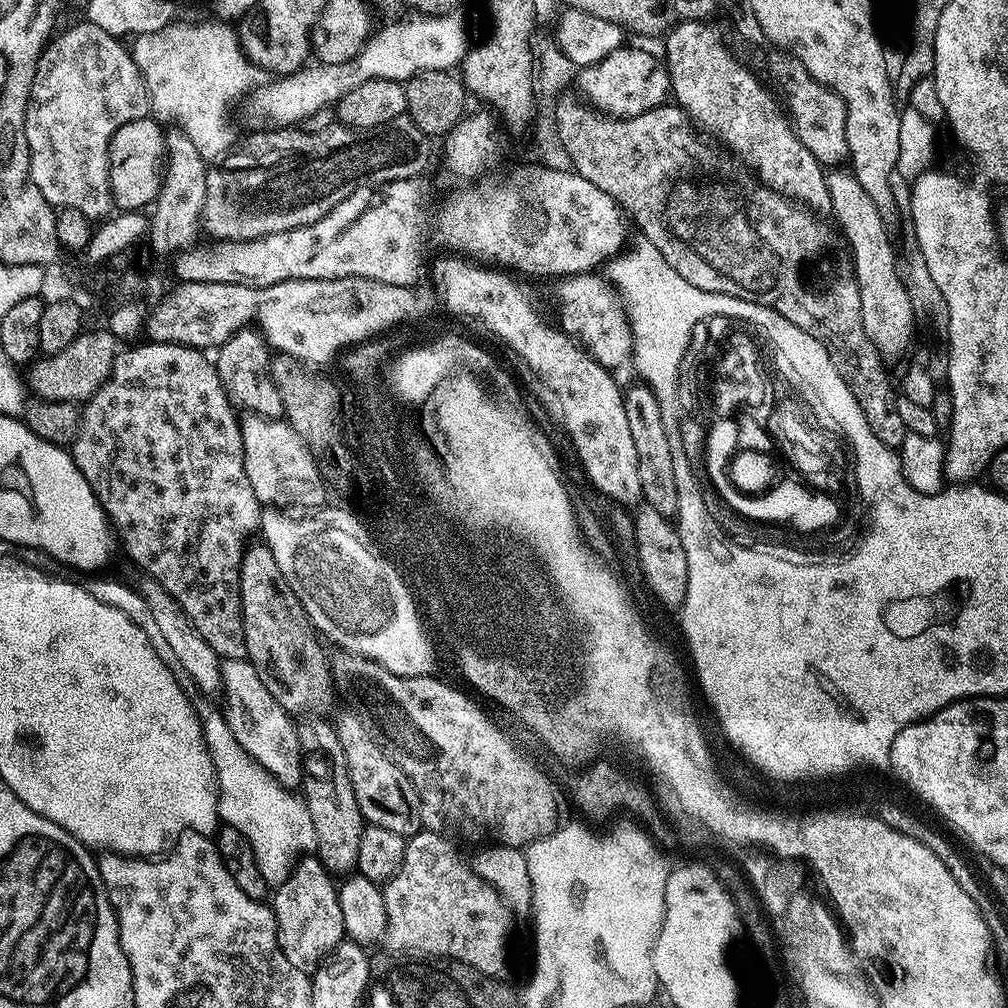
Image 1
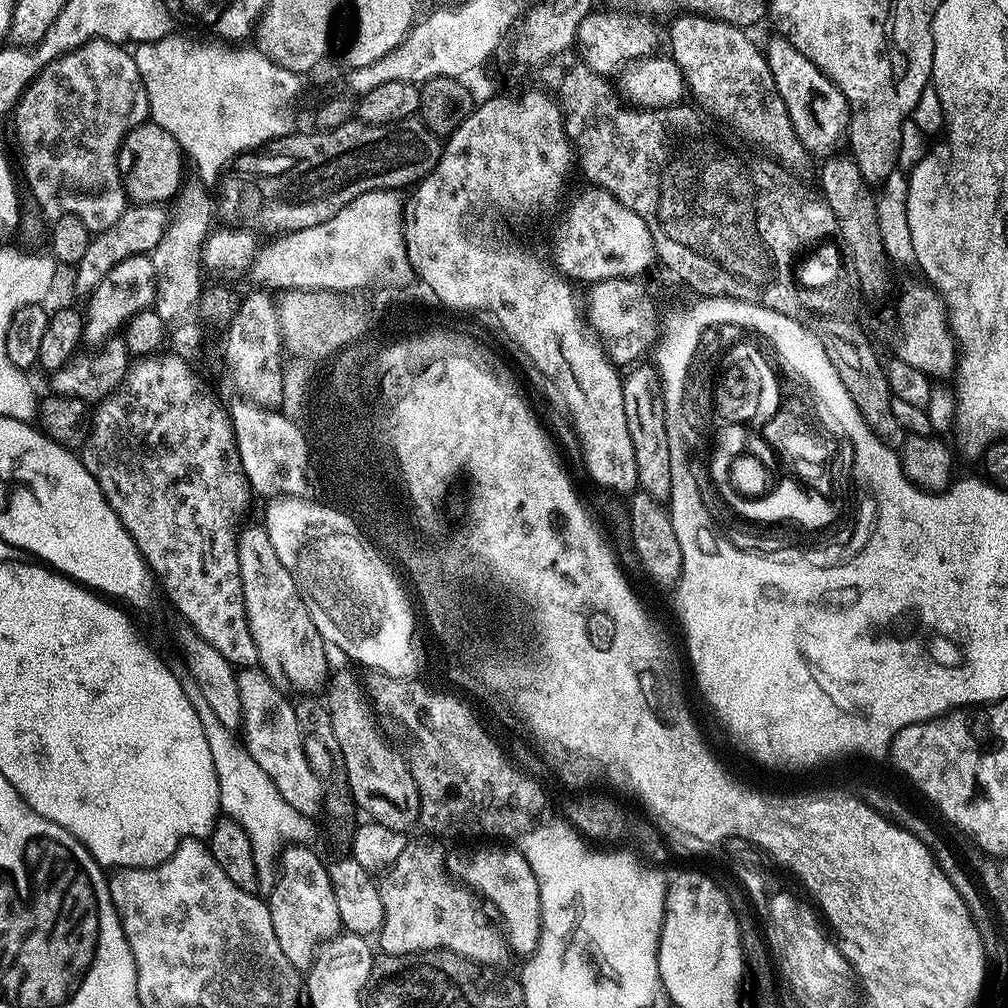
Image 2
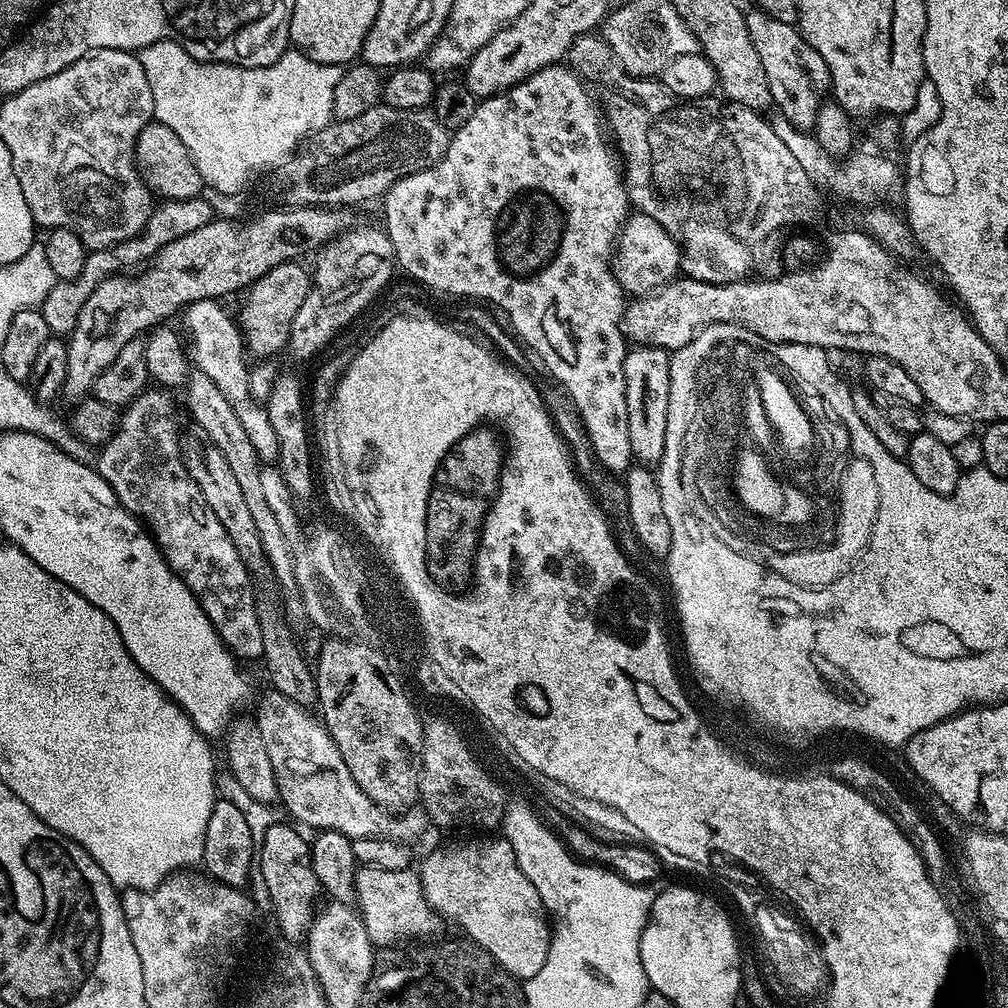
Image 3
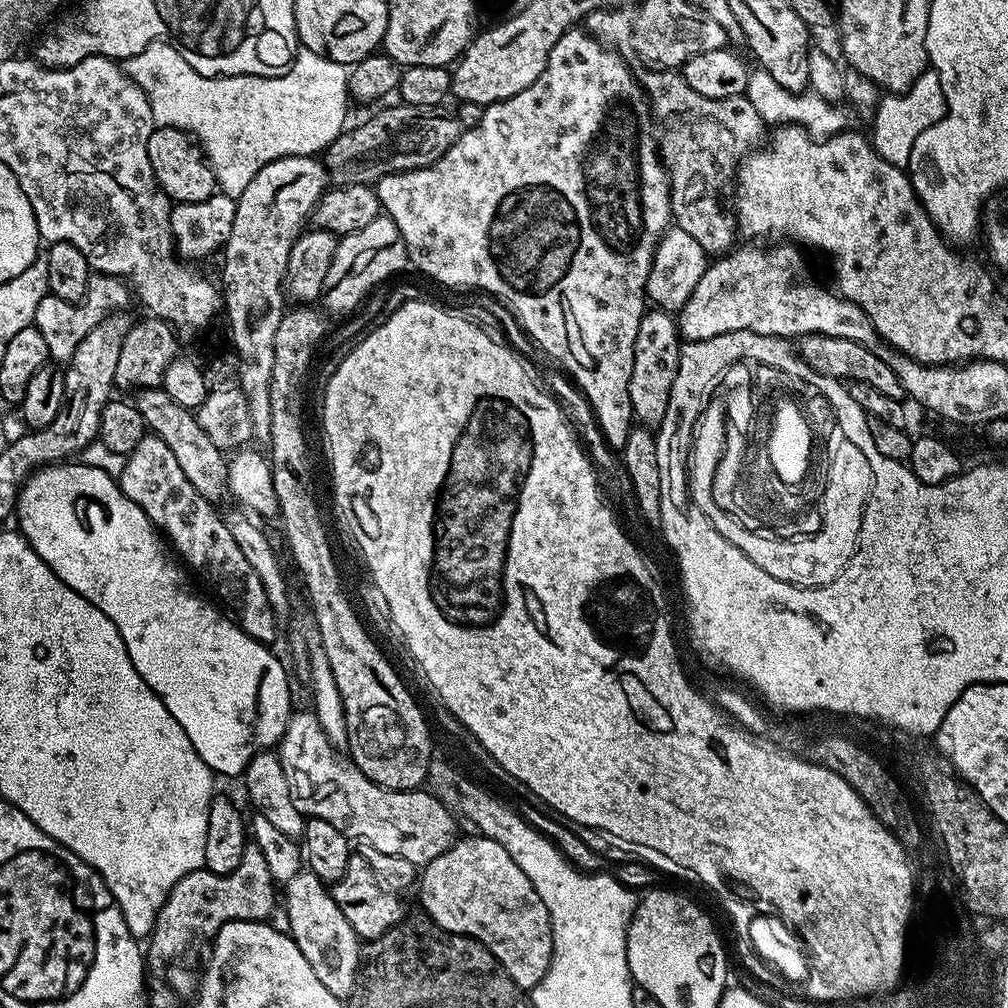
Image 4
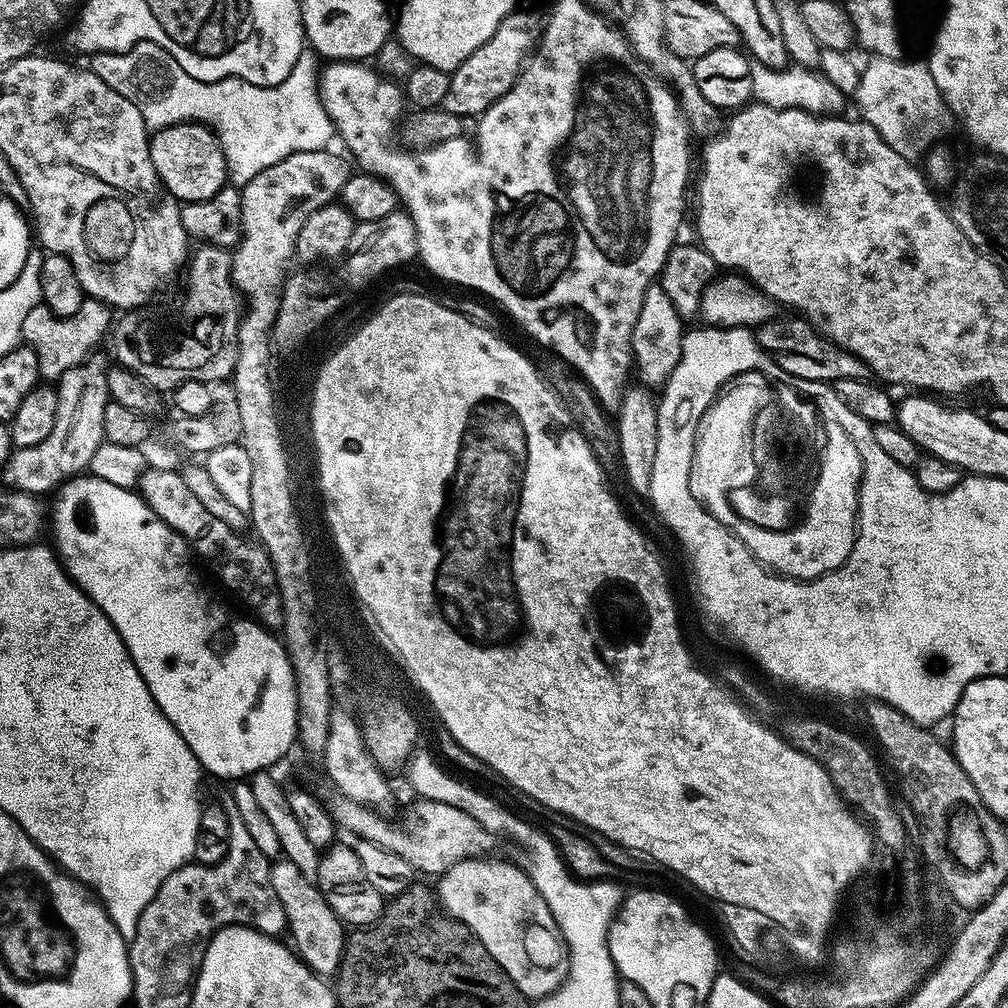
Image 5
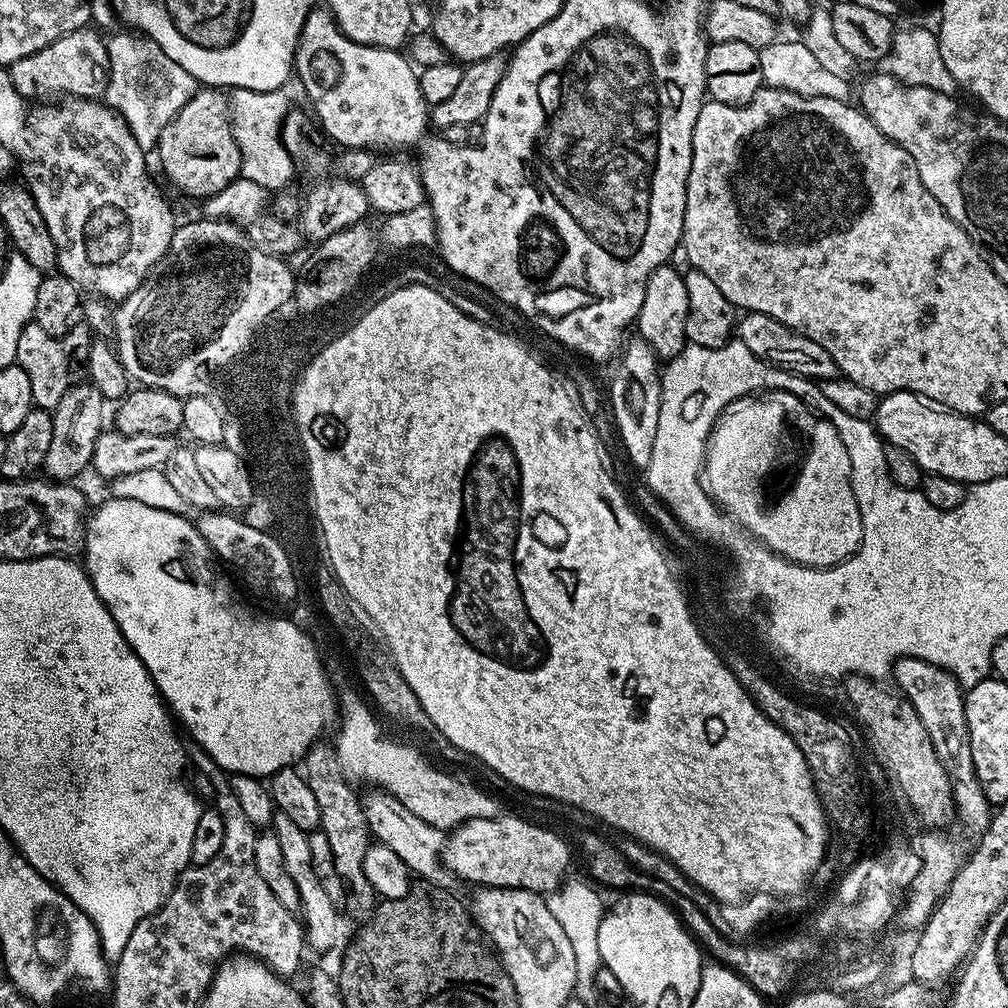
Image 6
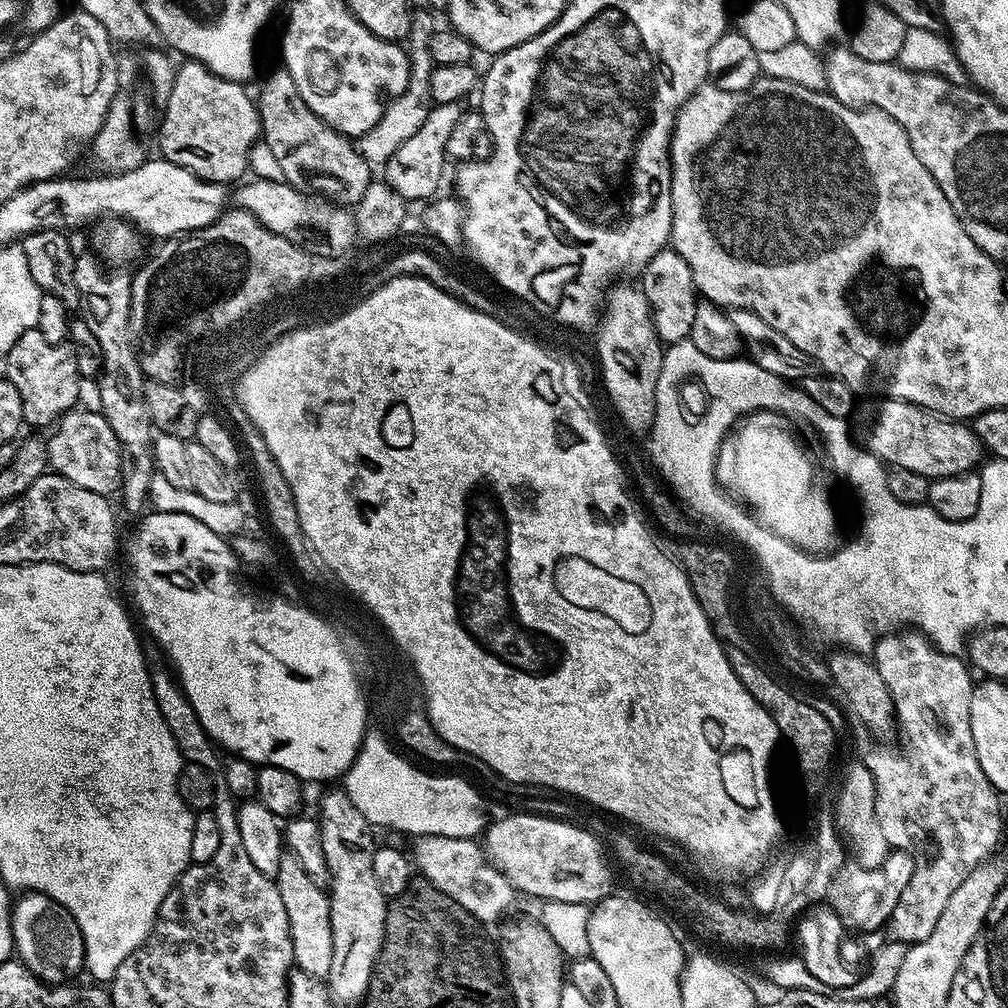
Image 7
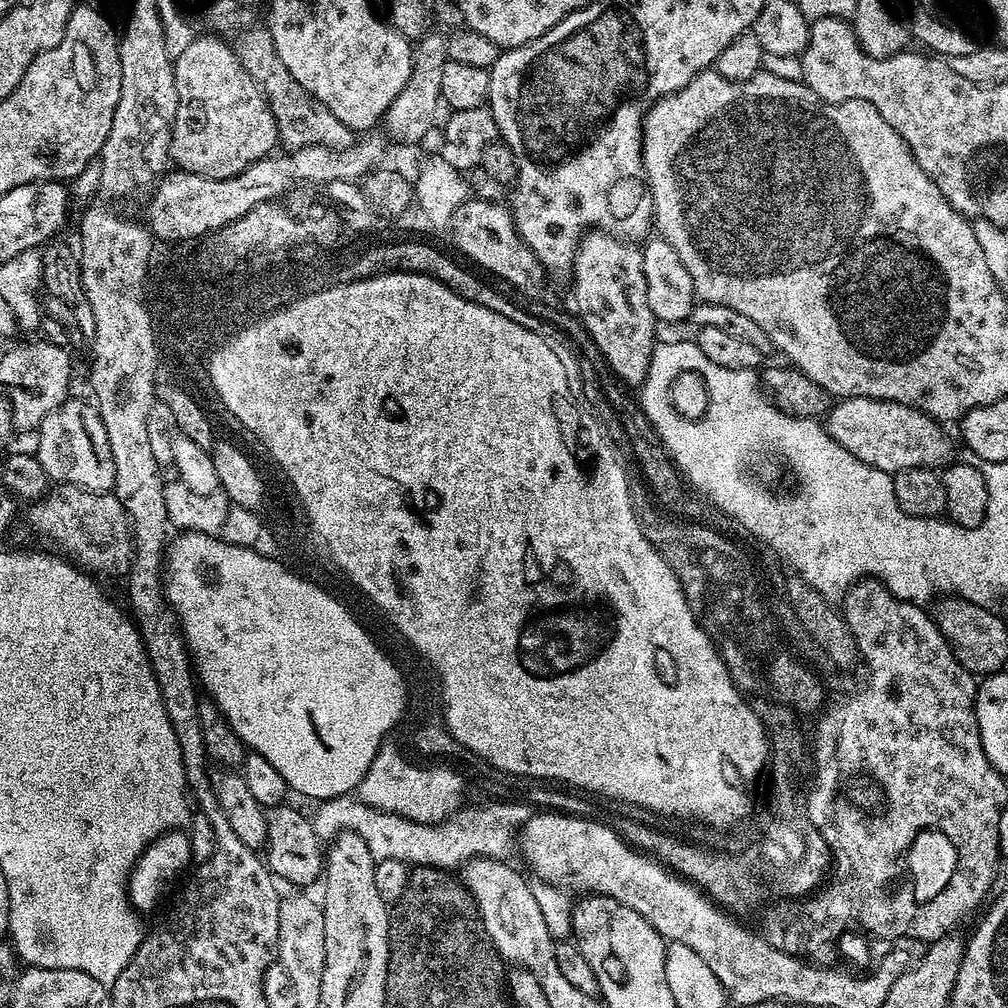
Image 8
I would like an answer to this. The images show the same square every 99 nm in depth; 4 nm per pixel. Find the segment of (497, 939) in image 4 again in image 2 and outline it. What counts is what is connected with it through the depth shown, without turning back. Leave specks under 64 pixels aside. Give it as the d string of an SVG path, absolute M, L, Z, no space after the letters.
M519 847L512 848L476 848L469 856L460 856L456 861L451 861L450 872L461 885L467 886L477 897L485 896L496 907L500 920L504 923L502 936L513 953L516 952L523 958L528 958L540 946L540 895L538 882L534 878L534 870L530 870L530 862L520 852Z

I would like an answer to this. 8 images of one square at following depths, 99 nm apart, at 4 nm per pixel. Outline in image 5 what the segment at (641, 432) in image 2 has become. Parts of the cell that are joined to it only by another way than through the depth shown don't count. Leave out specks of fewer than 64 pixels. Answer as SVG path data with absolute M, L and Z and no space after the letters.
M658 282L649 284L642 302L642 310L638 310L638 322L634 322L632 331L634 372L635 375L640 375L641 385L652 390L663 389L674 366L678 366L685 331L685 321L681 320L678 310L674 310L674 302L670 302L670 294L666 294L666 290Z

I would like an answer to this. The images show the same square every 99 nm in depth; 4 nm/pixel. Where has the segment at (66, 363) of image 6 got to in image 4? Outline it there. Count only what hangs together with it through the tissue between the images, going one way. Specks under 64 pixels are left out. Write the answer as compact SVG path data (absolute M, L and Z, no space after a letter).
M93 275L88 281L88 290L81 303L63 301L54 295L46 295L42 302L38 302L38 310L34 327L40 331L42 338L46 341L49 361L67 362L72 359L74 350L78 350L78 345L82 343L82 338L98 326L98 322L104 316L109 315L113 310L120 310L125 307L129 293L120 292L121 281L115 276Z

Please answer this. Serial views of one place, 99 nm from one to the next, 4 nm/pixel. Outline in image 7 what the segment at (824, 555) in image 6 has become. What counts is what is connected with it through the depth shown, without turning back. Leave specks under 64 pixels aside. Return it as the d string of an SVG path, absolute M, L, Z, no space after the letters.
M751 412L749 416L743 417L743 419L737 423L736 427L724 437L723 442L720 443L720 449L716 455L716 482L725 492L731 494L735 499L739 500L741 504L747 506L752 515L755 516L760 523L766 525L770 530L774 530L774 532L782 538L786 538L786 540L795 545L796 548L813 554L831 554L837 551L842 544L842 539L840 540L840 524L836 521L836 508L832 505L832 500L828 497L827 490L816 481L816 468L812 465L812 460L808 457L807 450L796 441L795 434L792 433L788 427L790 427L789 421L778 412Z

